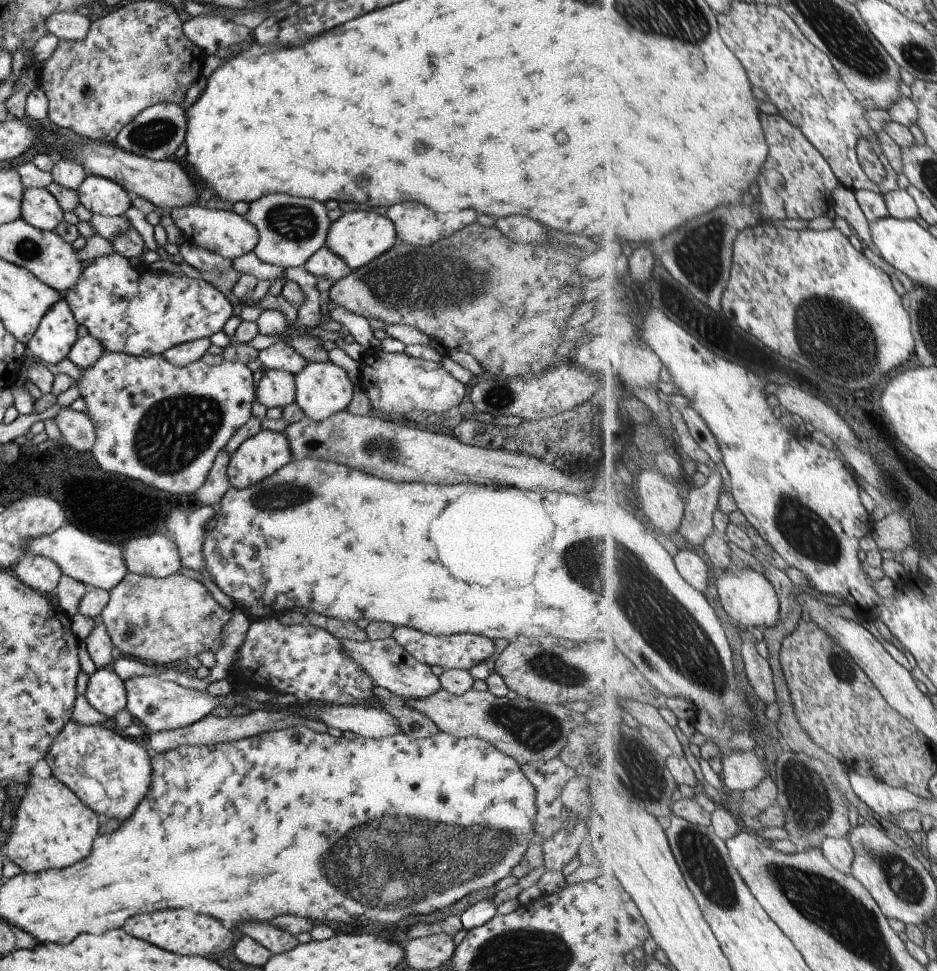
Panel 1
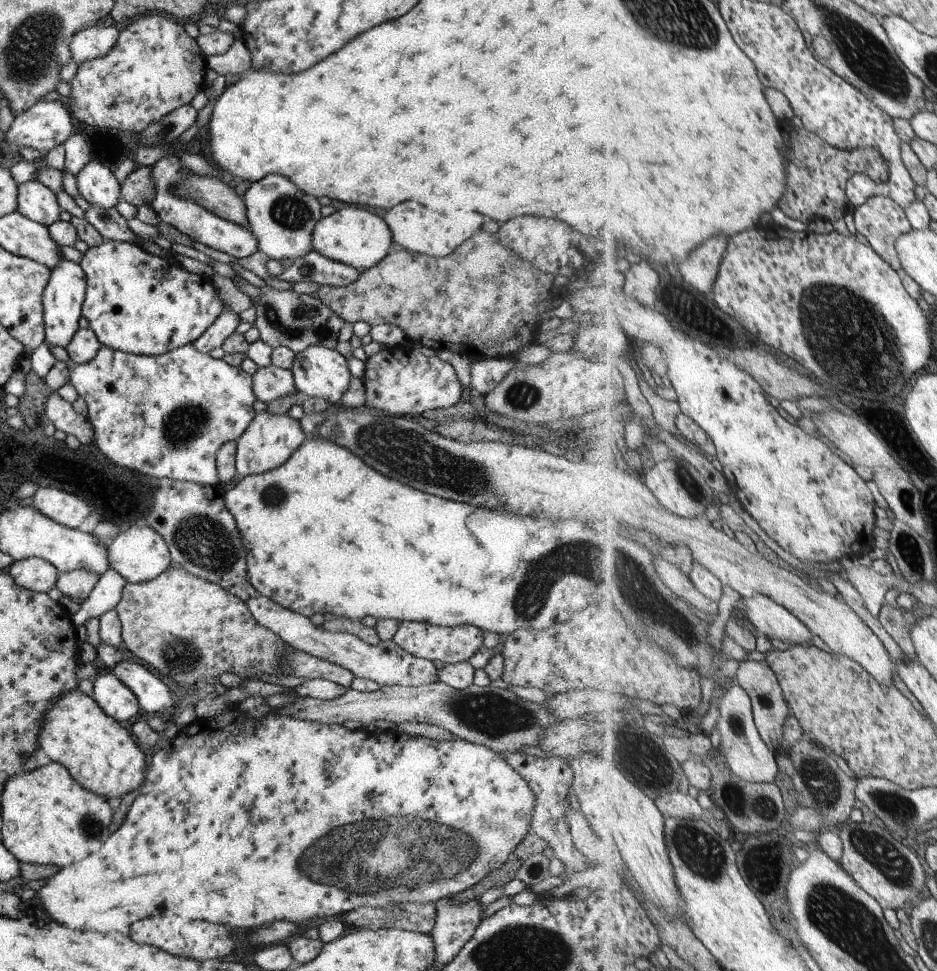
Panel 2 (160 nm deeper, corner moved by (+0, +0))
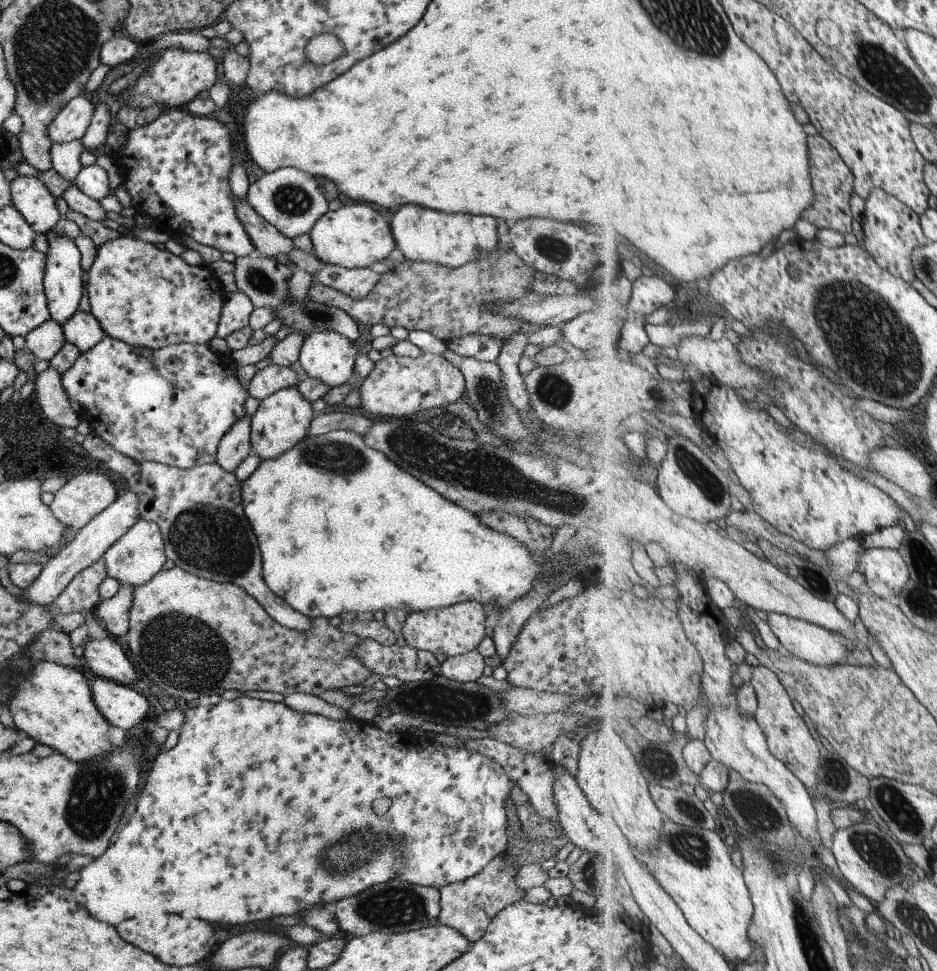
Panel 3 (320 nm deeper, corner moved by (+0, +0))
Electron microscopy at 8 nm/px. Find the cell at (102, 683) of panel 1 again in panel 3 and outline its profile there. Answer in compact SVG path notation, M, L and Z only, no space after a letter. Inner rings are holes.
M95 677L89 686L93 704L108 725L129 730L146 716L147 699L129 685Z

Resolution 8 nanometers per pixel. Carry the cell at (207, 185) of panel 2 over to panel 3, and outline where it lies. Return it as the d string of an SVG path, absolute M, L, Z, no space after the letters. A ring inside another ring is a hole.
M233 199L232 203L236 208L236 215L239 222L242 222L245 232L248 234L254 252L262 257L274 258L277 254L288 254L294 248L293 241L283 236L273 224L265 222L247 203L238 203Z

